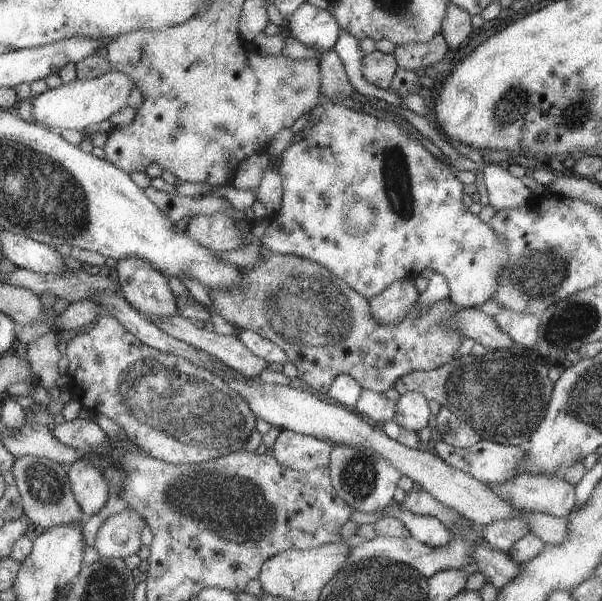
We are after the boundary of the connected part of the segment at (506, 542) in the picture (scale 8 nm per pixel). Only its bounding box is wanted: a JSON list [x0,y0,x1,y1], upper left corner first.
[479,519,528,552]

